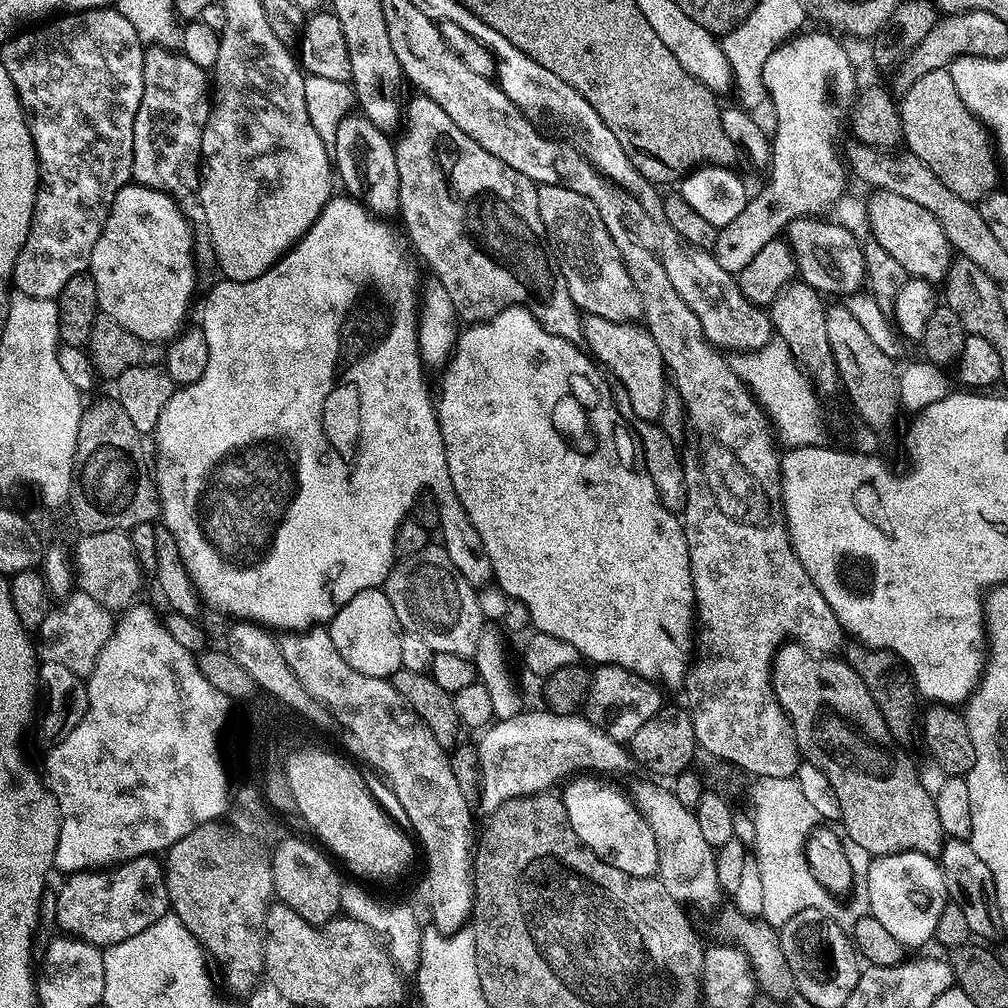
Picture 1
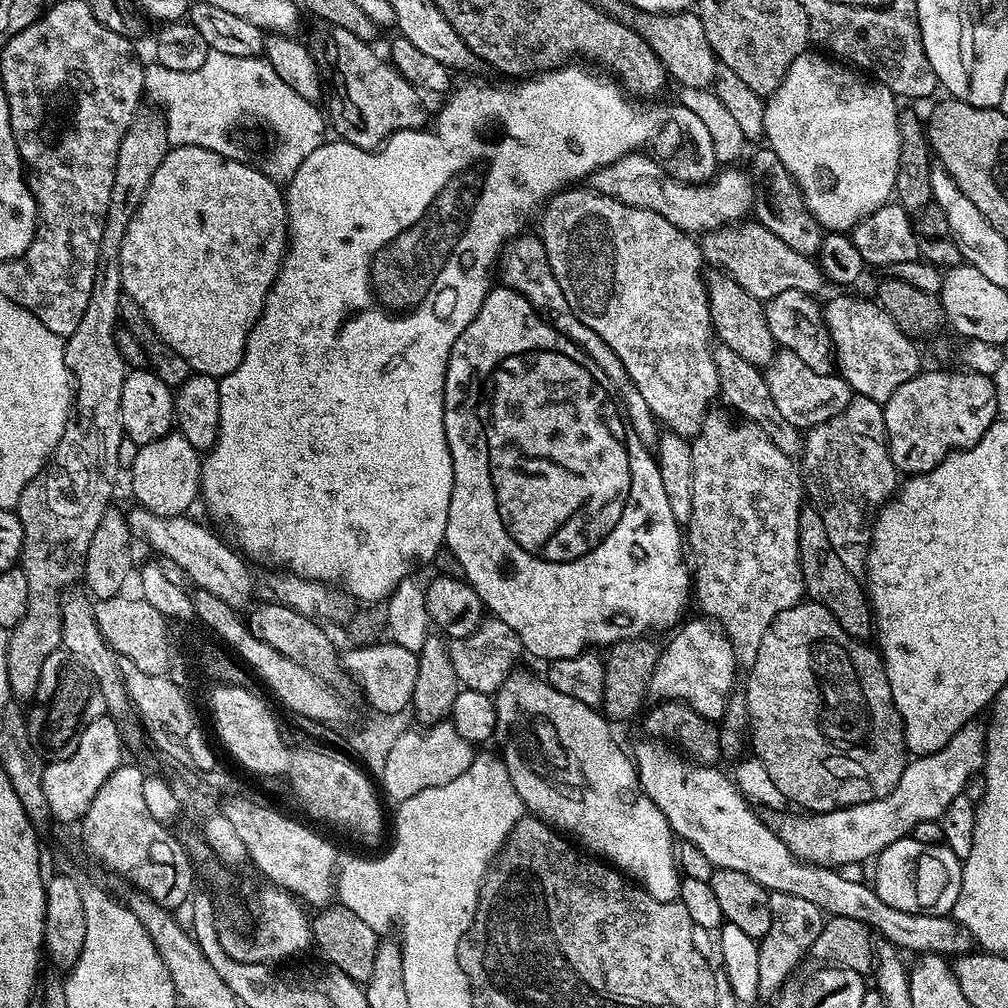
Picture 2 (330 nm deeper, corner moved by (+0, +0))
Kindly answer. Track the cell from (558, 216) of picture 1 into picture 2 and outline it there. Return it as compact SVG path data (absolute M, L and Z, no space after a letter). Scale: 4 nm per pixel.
M572 186L567 190L557 192L551 200L547 201L542 212L543 216L544 221L541 222L538 232L544 241L550 270L554 274L554 278L558 278L558 286L562 286L562 294L566 294L566 302L570 302L570 310L574 310L577 318L586 322L586 326L590 326L590 330L594 330L594 334L598 334L598 338L602 338L602 342L606 342L606 346L610 346L610 350L614 350L614 354L618 354L622 366L626 368L626 374L634 382L638 394L642 394L642 398L646 398L646 406L650 406L657 421L667 431L685 438L694 438L700 432L700 425L703 424L704 417L709 415L711 408L708 407L711 406L712 399L720 396L718 366L714 366L714 354L712 353L714 333L710 316L710 302L708 301L706 261L700 252L699 243L689 233L678 230L670 222L666 222L666 218L662 218L662 214L654 214L654 210L646 210L638 206L628 206L626 202L618 202L588 186Z

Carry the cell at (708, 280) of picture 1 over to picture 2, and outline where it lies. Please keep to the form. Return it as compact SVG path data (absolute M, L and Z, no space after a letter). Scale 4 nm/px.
M777 351L772 361L763 369L764 381L770 386L770 398L782 413L782 418L801 430L829 420L852 401L851 388L839 374L818 374L793 352Z

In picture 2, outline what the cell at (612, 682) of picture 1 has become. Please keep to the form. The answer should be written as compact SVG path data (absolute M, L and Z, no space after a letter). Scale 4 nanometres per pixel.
M708 618L681 623L671 633L672 641L660 649L658 666L650 678L648 695L653 701L678 700L688 704L708 720L723 721L728 699L736 684L736 655L724 629Z

